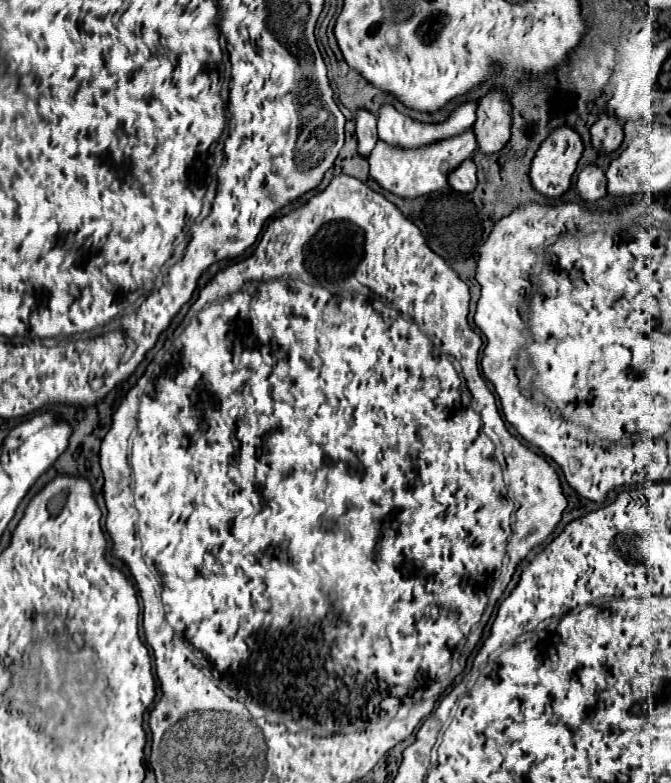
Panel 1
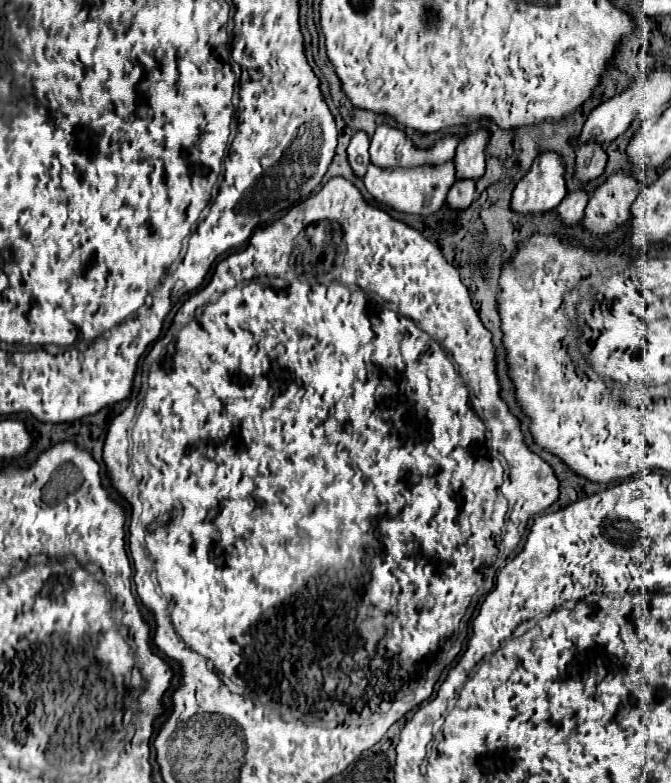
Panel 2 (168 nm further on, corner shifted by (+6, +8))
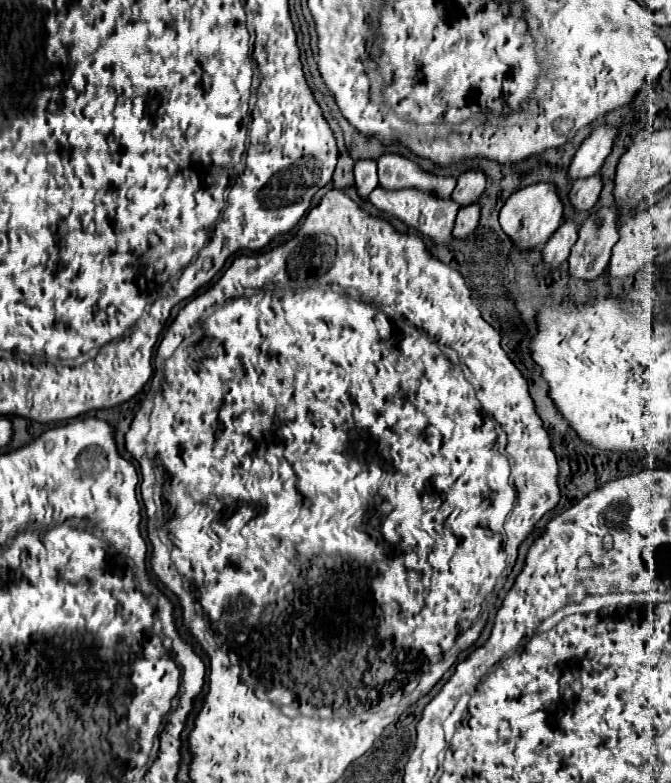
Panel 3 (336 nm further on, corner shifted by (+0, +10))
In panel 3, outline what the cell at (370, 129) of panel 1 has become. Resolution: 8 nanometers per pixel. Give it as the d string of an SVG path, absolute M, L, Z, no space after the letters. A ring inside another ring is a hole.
M373 160L355 162L355 186L357 186L357 194L363 200L367 200L369 194L377 188L377 166Z

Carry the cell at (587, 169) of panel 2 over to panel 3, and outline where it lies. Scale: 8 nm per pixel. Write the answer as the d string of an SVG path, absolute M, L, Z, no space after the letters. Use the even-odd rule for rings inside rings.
M589 176L589 178L583 178L583 180L575 180L573 188L569 190L571 206L579 212L591 210L595 206L597 198L599 198L601 188L603 188L603 184L601 184L599 176Z

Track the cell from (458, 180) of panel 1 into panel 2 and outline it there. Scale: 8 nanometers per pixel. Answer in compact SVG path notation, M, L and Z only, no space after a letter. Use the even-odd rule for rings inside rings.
M455 180L455 184L449 188L447 204L451 208L467 208L475 194L475 182L473 180Z

